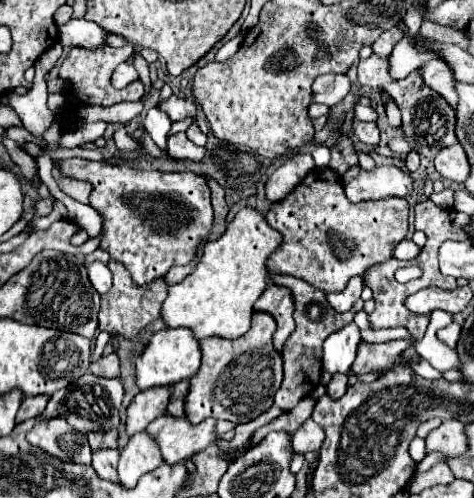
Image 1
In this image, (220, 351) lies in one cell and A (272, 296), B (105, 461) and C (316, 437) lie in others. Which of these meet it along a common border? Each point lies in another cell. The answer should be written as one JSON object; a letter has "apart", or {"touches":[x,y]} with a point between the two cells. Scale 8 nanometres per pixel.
{"A":{"touches":[274,331]},"B":"apart","C":"apart"}

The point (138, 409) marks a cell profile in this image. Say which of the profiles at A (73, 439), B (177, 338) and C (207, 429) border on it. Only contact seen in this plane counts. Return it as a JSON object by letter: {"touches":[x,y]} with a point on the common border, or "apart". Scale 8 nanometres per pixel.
{"A":"apart","B":{"touches":[155,387]},"C":{"touches":[153,420]}}

